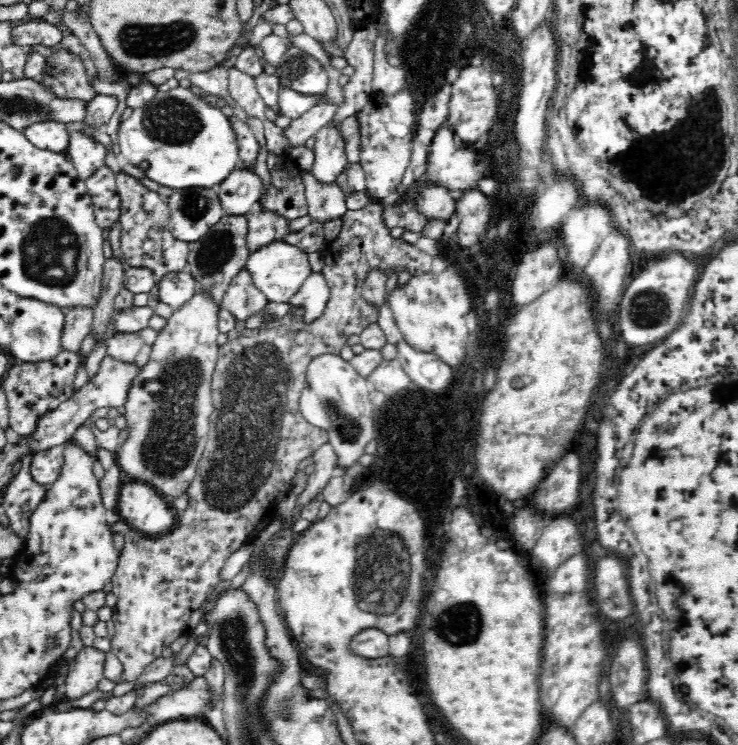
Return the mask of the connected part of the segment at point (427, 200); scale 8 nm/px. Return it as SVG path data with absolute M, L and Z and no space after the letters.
M428 187L417 196L417 207L427 221L440 221L445 225L454 216L454 200L446 189Z

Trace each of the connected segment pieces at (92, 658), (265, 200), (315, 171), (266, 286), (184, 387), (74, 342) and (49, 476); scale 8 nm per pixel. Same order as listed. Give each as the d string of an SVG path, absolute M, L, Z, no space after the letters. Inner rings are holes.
M84 646L68 666L64 696L76 699L92 692L103 677L104 667L105 652Z
M268 151L270 182L260 188L256 210L262 214L274 213L287 221L306 216L307 202L300 166L288 154Z
M330 123L315 134L315 158L309 171L318 183L333 185L350 162L346 160L344 141L338 133L338 128L328 126Z
M274 241L257 253L249 255L245 268L251 272L254 284L270 302L289 302L313 273L308 254L296 246L284 244L282 241Z
M198 292L180 310L173 311L173 315L167 319L167 325L158 333L146 364L141 366L140 372L135 376L124 404L130 432L127 441L121 443L116 454L118 466L130 480L144 482L144 485L156 488L164 498L180 498L186 491L189 492L207 443L210 428L208 414L212 410L210 378L219 348L216 344L219 333L216 314L219 308L216 308L208 296Z
M73 308L64 311L60 350L77 353L90 332L92 326L92 309Z
M60 445L31 454L28 462L33 479L38 484L48 487L58 478L65 463L63 452L63 445Z

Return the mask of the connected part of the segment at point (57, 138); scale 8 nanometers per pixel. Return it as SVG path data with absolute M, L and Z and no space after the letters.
M48 118L48 120L32 122L23 131L32 145L38 148L58 153L66 152L69 148L70 132L67 123L61 120Z

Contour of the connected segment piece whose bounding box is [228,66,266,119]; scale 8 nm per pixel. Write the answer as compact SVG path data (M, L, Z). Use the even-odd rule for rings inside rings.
M235 66L228 69L229 93L246 114L264 119L265 102L257 91L254 79Z

